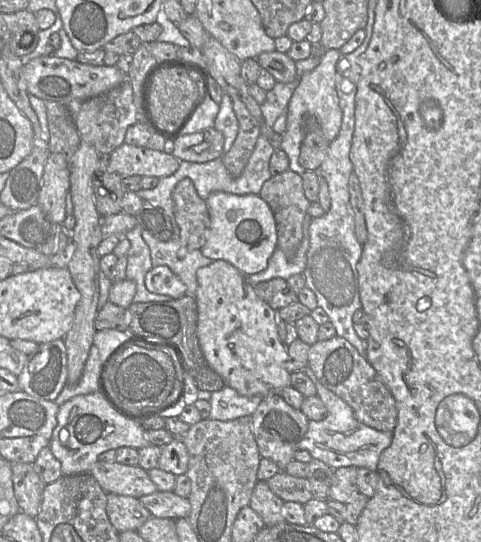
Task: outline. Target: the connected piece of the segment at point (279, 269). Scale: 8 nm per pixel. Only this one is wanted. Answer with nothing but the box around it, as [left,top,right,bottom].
[248,215,312,286]

